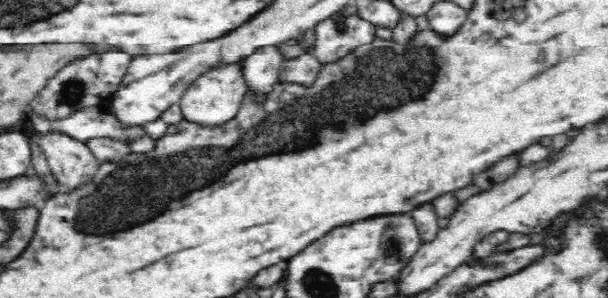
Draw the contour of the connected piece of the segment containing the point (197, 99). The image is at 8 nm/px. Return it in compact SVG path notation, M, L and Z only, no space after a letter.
M239 60L222 61L213 68L206 69L201 76L197 76L183 92L179 105L185 121L201 123L203 125L219 125L232 120L237 115L241 100L249 86L244 77L244 65Z

